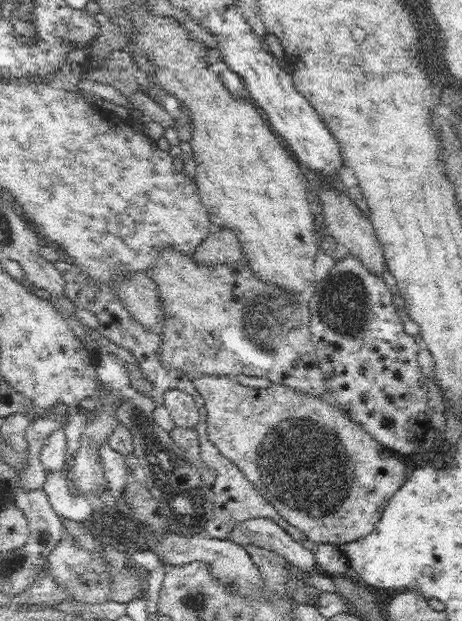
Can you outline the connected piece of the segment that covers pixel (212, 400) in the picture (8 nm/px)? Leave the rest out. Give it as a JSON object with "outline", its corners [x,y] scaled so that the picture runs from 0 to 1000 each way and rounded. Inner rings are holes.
{"outline":[[[498,605],[422,607],[413,612],[444,647],[452,710],[552,778],[626,844],[660,858],[673,873],[727,878],[773,871],[812,850],[842,804],[881,768],[861,731],[807,707],[747,660],[697,638],[671,638],[617,618],[591,617],[574,628],[556,628],[524,622]]]}

